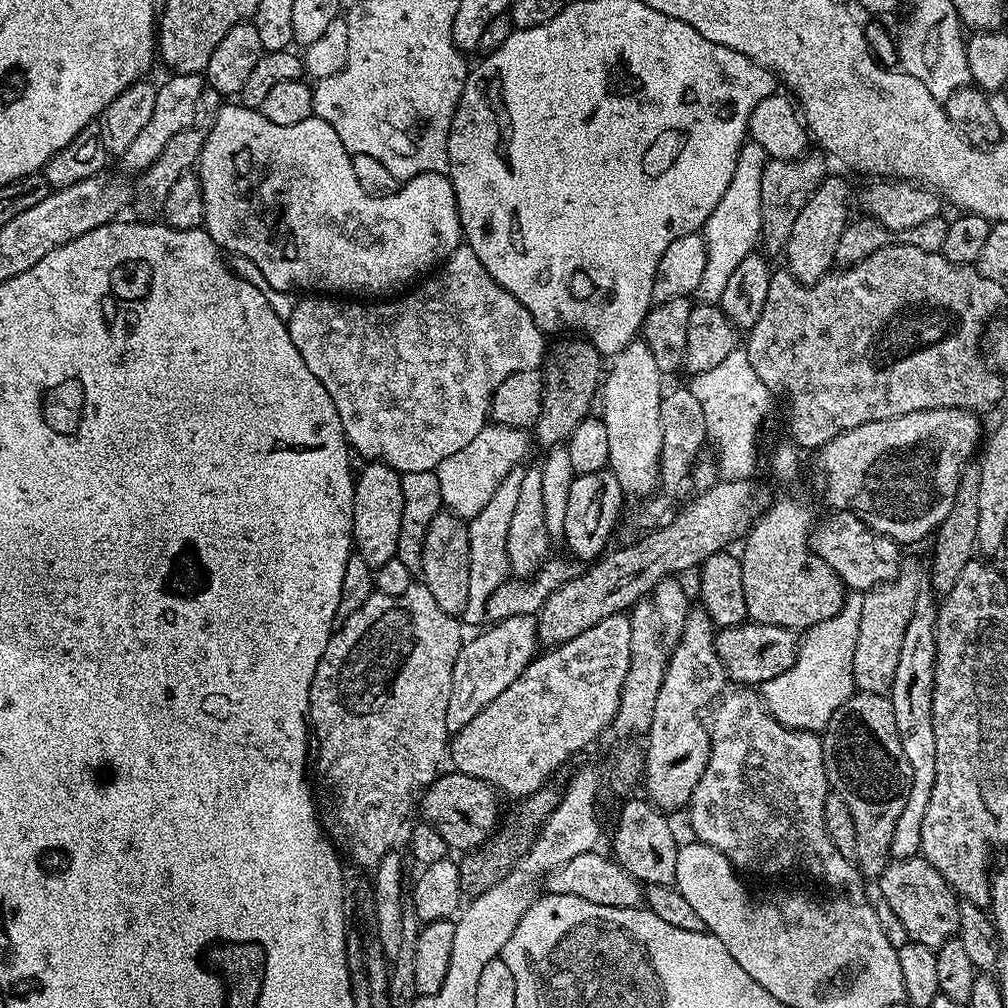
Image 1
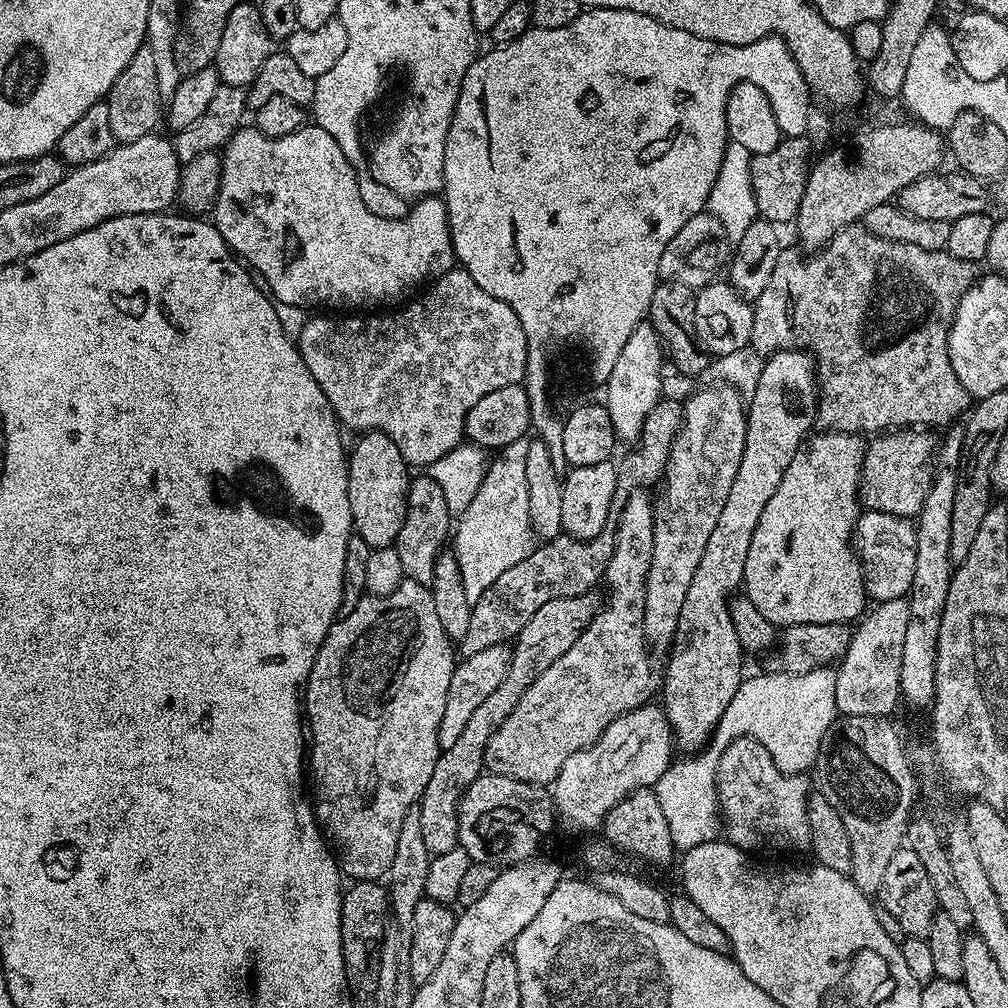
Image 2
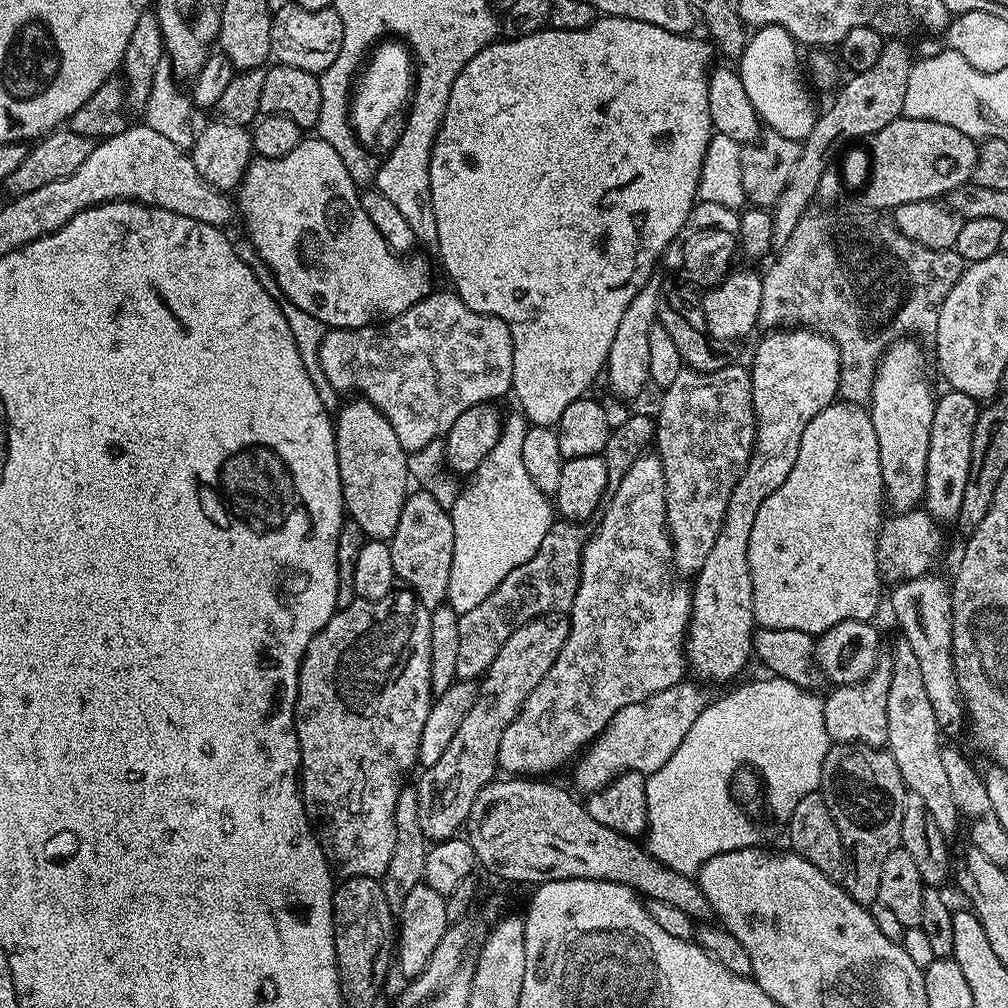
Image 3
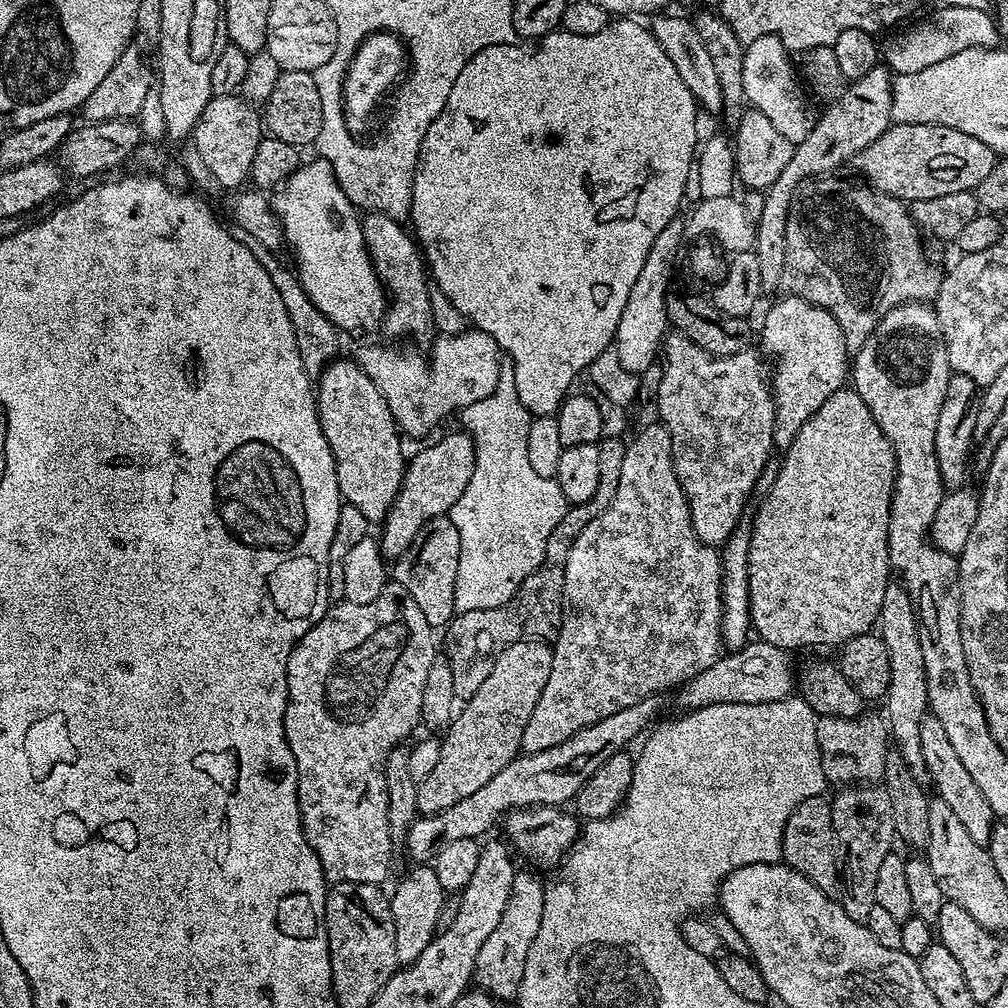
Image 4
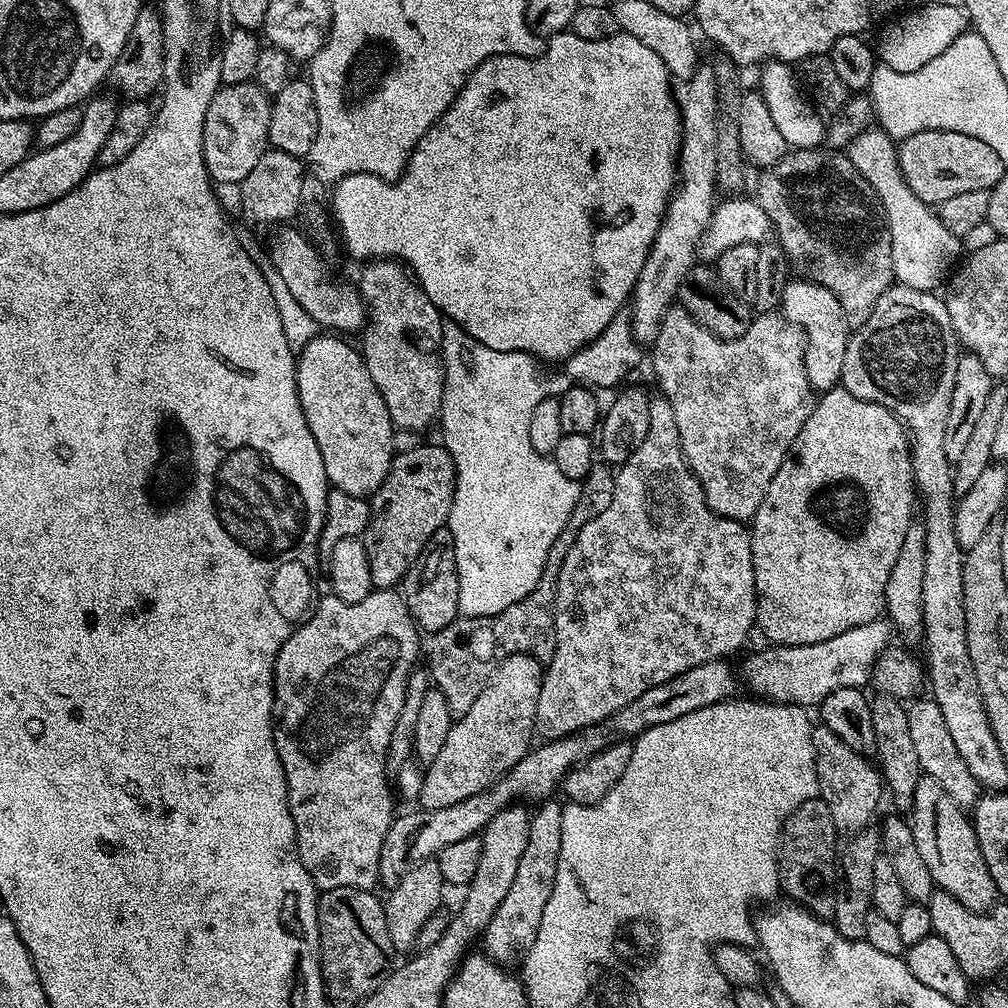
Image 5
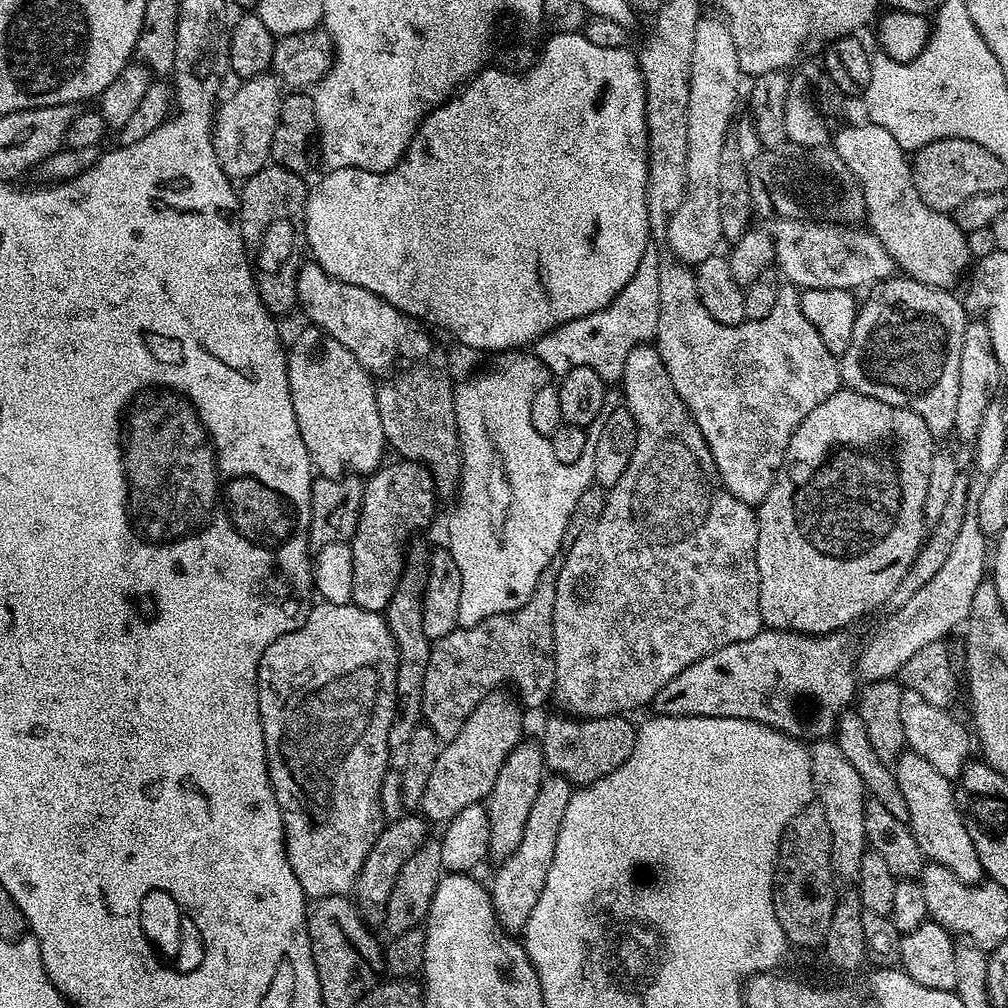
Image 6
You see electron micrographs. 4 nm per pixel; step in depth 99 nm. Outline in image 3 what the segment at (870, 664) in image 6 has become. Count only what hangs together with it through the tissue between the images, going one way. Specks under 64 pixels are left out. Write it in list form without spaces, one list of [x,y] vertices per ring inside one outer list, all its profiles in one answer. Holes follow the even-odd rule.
[[[681,682],[666,690],[658,690],[658,694],[650,694],[650,698],[642,698],[642,702],[634,702],[614,714],[603,732],[575,761],[576,784],[584,794],[602,790],[624,772],[651,774],[666,766],[670,754],[674,754],[674,750],[682,746],[686,730],[694,726],[698,714],[702,714],[702,710],[710,702],[710,696],[699,688],[699,683],[688,683]]]

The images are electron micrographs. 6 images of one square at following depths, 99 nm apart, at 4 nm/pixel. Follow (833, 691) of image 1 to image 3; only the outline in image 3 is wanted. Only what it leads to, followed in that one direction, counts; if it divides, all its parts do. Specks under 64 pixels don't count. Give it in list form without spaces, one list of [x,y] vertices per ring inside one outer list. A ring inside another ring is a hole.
[[[779,678],[767,679],[756,680],[753,684],[744,684],[741,688],[722,697],[721,700],[713,699],[709,702],[702,710],[702,714],[698,714],[694,726],[690,726],[690,730],[686,730],[686,738],[682,738],[682,746],[678,746],[678,750],[674,750],[674,754],[670,754],[669,760],[666,761],[666,766],[662,766],[647,777],[648,826],[646,829],[646,840],[653,844],[653,846],[651,845],[653,849],[673,848],[674,851],[680,852],[682,863],[699,866],[723,852],[757,847],[761,843],[760,832],[756,829],[755,822],[744,813],[745,805],[734,795],[734,777],[741,770],[748,769],[759,775],[761,781],[766,785],[767,796],[769,792],[768,804],[772,807],[773,814],[781,816],[781,818],[791,816],[794,806],[798,806],[798,802],[802,802],[802,798],[806,798],[806,794],[819,789],[820,779],[822,778],[822,766],[826,762],[826,754],[830,747],[828,731],[826,730],[826,718],[824,717],[823,699],[815,692],[806,692],[804,689],[794,686],[794,682],[786,682]]]

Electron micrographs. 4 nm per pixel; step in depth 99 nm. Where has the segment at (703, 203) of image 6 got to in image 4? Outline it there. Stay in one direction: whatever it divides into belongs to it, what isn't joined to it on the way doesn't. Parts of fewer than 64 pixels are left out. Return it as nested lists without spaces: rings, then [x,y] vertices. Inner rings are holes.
[[[677,218],[670,221],[654,238],[654,246],[650,246],[650,254],[646,254],[646,262],[638,273],[638,279],[630,290],[630,298],[626,298],[626,307],[622,310],[622,318],[618,318],[618,330],[614,341],[614,349],[624,370],[635,374],[644,373],[649,366],[657,363],[661,355],[664,341],[670,332],[668,315],[666,314],[666,297],[670,291],[668,283],[672,280],[672,271],[676,268],[676,260],[682,256],[682,237],[684,220]]]

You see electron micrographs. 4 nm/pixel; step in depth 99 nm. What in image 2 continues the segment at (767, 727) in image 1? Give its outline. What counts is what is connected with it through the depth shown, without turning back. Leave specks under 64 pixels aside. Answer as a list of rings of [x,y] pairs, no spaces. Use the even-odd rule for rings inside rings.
[[[743,736],[722,754],[716,771],[716,797],[720,803],[722,832],[729,844],[736,844],[749,854],[756,854],[759,848],[777,848],[780,852],[805,852],[812,846],[810,838],[810,818],[808,817],[808,797],[810,789],[800,774],[789,774],[778,768],[774,758],[758,740]]]

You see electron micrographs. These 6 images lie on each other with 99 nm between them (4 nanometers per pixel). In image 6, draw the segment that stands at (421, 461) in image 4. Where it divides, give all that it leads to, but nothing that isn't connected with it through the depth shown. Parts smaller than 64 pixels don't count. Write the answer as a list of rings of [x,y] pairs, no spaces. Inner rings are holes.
[[[403,458],[395,462],[397,464],[385,463],[367,477],[358,526],[350,541],[353,554],[351,603],[371,612],[383,613],[387,609],[404,569],[406,545],[419,533],[416,532],[419,528],[431,522],[438,503],[432,475],[424,465]]]

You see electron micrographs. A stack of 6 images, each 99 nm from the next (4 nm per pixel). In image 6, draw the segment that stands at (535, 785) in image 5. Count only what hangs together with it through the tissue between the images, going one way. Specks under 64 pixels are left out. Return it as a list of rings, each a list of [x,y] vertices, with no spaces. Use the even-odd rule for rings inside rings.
[[[762,630],[754,638],[746,642],[734,642],[730,646],[722,646],[686,666],[682,674],[674,674],[658,694],[654,694],[650,705],[651,711],[658,716],[701,716],[702,718],[742,718],[743,720],[754,720],[759,724],[765,724],[771,728],[776,728],[780,732],[785,732],[788,736],[793,736],[795,740],[801,742],[811,742],[813,740],[823,740],[831,737],[836,731],[836,719],[841,714],[849,711],[848,704],[857,699],[858,696],[858,673],[856,671],[856,662],[853,653],[844,652],[844,635],[843,631],[829,632],[827,636],[807,636],[805,632],[777,632],[775,630]],[[405,814],[397,820],[388,820],[378,834],[374,846],[370,846],[370,854],[366,854],[362,862],[362,870],[358,874],[354,889],[354,903],[369,925],[383,925],[386,902],[390,902],[390,890],[394,890],[394,878],[398,878],[398,870],[402,870],[406,858],[410,858],[410,854],[414,854],[414,850],[418,850],[424,841],[429,839],[428,828],[429,821],[423,816]]]

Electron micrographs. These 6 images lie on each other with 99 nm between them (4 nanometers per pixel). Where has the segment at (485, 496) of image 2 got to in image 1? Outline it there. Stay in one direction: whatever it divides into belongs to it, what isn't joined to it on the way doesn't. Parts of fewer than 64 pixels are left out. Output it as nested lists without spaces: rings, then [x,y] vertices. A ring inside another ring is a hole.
[[[520,470],[506,474],[498,490],[494,490],[490,502],[482,506],[482,511],[475,518],[467,521],[470,538],[470,598],[466,598],[466,610],[462,617],[465,625],[476,624],[479,620],[485,619],[484,611],[486,602],[490,602],[490,594],[494,594],[494,590],[505,587],[507,580],[504,579],[509,579],[506,538],[510,531],[510,521],[518,502],[523,477],[523,471]]]

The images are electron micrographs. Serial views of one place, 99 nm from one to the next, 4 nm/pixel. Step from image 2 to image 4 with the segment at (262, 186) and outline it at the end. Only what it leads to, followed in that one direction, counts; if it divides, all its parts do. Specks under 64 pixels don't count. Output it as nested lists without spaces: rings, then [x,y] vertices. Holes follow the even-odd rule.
[[[313,158],[309,164],[308,161],[301,163],[294,174],[287,176],[284,183],[271,193],[270,203],[280,229],[284,231],[285,245],[289,249],[292,247],[292,256],[296,259],[295,278],[313,306],[341,333],[372,332],[375,328],[377,331],[386,311],[384,285],[381,284],[368,253],[358,209],[350,202],[350,198],[346,198],[342,186],[338,186],[338,178],[330,162]]]

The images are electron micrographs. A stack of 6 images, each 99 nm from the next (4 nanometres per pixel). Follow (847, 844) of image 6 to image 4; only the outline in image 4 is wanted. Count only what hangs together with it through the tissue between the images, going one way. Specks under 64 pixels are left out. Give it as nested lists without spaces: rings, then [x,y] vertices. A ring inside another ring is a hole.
[[[861,714],[854,718],[821,716],[816,721],[820,761],[825,781],[835,786],[864,786],[884,779],[886,754],[890,750],[890,729],[885,717]]]

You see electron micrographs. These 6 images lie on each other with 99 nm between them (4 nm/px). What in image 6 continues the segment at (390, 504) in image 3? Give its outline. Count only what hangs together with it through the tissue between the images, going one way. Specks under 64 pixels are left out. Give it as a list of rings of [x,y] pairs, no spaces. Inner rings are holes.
[[[304,326],[293,338],[292,348],[290,344],[286,355],[294,418],[298,422],[302,442],[306,442],[313,469],[321,476],[351,474],[361,478],[375,472],[385,459],[383,456],[384,452],[386,453],[386,441],[382,430],[382,418],[378,418],[377,385],[372,384],[373,377],[370,373],[358,363],[354,354],[350,354],[350,350],[346,350],[346,346],[342,346],[342,342],[330,338],[330,334],[315,326]]]

